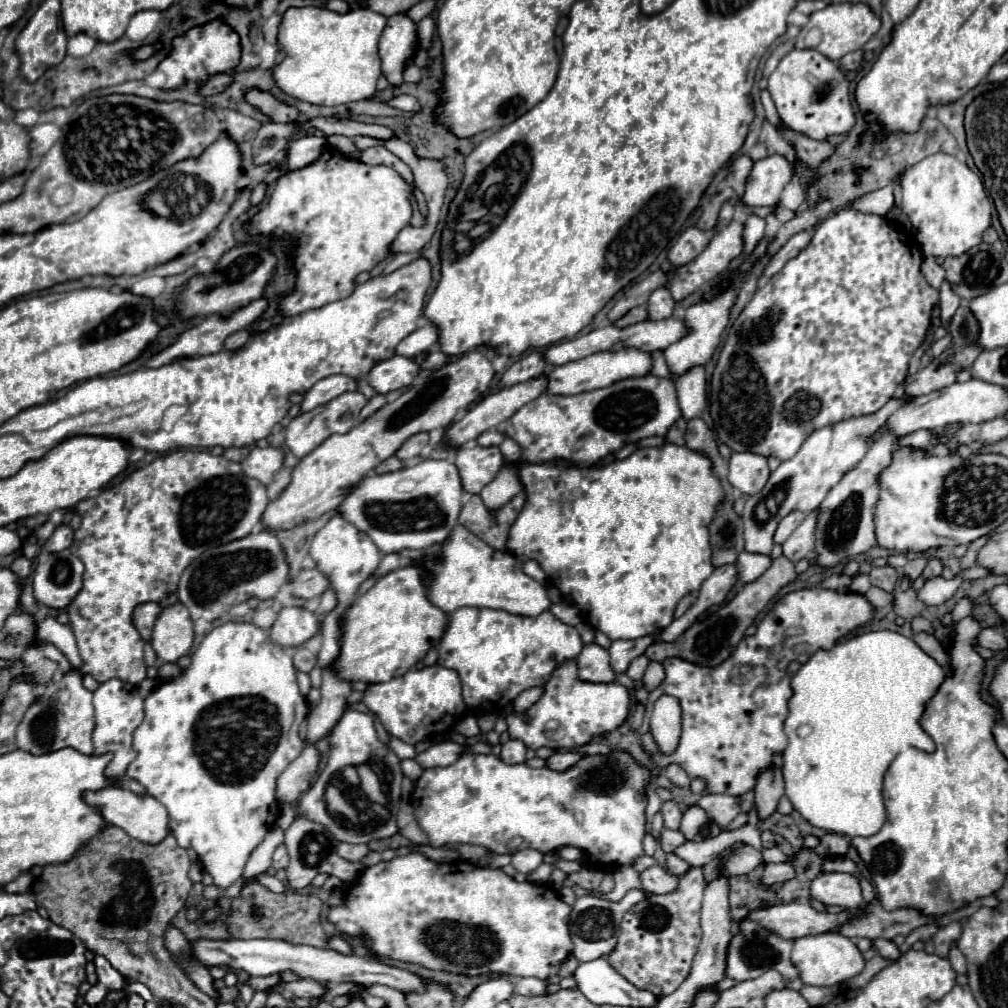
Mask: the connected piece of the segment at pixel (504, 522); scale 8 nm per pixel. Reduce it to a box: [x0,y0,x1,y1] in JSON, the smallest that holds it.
[459,494,525,550]

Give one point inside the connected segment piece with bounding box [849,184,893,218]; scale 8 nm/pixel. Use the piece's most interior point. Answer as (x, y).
(879, 202)

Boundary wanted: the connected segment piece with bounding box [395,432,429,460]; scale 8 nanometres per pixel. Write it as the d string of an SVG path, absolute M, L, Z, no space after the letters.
M421 432L421 434L415 434L415 436L411 436L399 450L397 450L397 458L401 458L401 460L407 460L407 458L413 458L413 456L417 456L419 452L421 452L421 448L425 446L429 442L429 432Z

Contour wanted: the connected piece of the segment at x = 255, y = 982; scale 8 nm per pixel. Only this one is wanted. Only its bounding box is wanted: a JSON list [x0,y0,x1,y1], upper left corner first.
[247,974,281,990]

